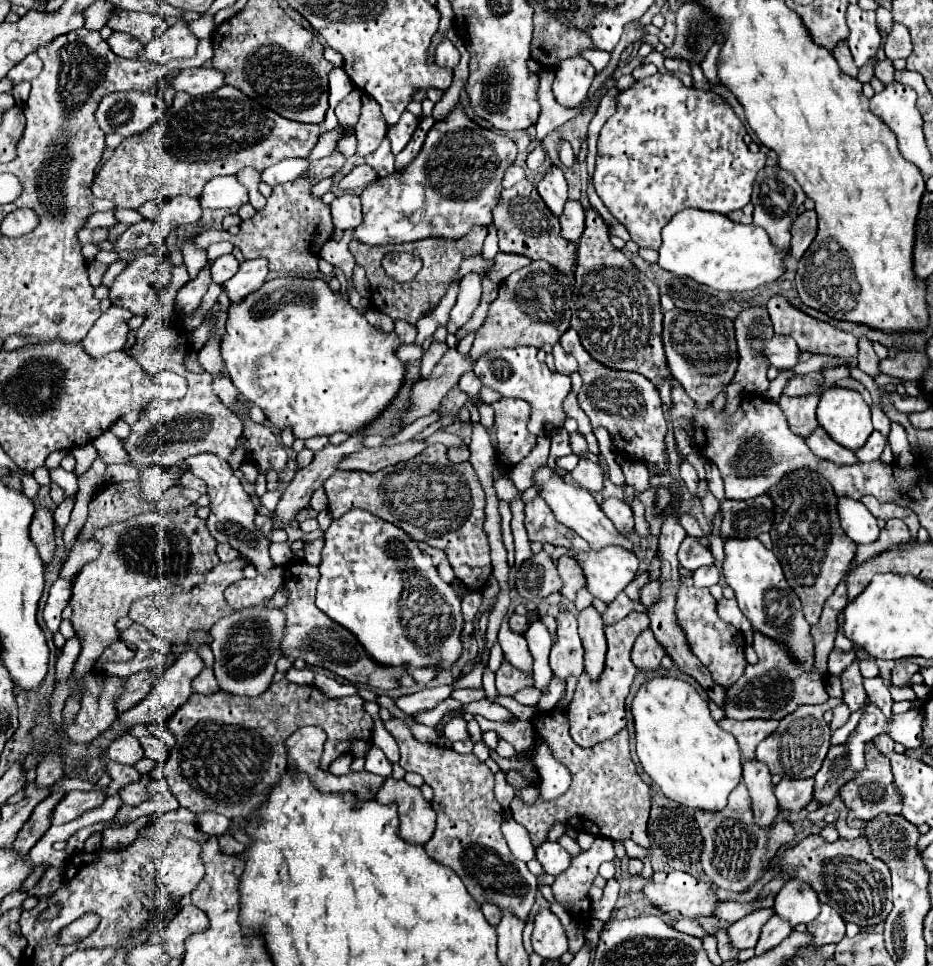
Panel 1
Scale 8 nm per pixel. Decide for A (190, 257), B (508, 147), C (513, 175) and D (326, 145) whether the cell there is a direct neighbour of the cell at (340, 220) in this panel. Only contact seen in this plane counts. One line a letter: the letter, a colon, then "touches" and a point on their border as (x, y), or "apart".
A: apart
B: touches (361, 211)
C: apart
D: apart

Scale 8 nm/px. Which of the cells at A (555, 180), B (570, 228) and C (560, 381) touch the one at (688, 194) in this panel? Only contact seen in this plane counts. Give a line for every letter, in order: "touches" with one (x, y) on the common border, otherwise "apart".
A: apart
B: apart
C: apart

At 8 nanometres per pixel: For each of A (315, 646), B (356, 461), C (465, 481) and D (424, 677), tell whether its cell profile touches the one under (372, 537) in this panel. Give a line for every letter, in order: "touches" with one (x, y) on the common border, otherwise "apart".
A: touches (349, 630)
B: apart
C: touches (379, 518)
D: touches (423, 667)

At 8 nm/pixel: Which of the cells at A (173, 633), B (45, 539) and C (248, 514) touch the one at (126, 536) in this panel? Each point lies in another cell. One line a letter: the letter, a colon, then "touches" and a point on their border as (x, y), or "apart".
A: touches (171, 594)
B: apart
C: touches (209, 533)

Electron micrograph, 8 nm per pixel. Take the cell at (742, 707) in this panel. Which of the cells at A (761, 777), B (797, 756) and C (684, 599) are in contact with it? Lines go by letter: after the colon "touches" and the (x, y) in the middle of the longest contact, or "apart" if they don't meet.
A: apart
B: touches (802, 705)
C: touches (739, 678)

